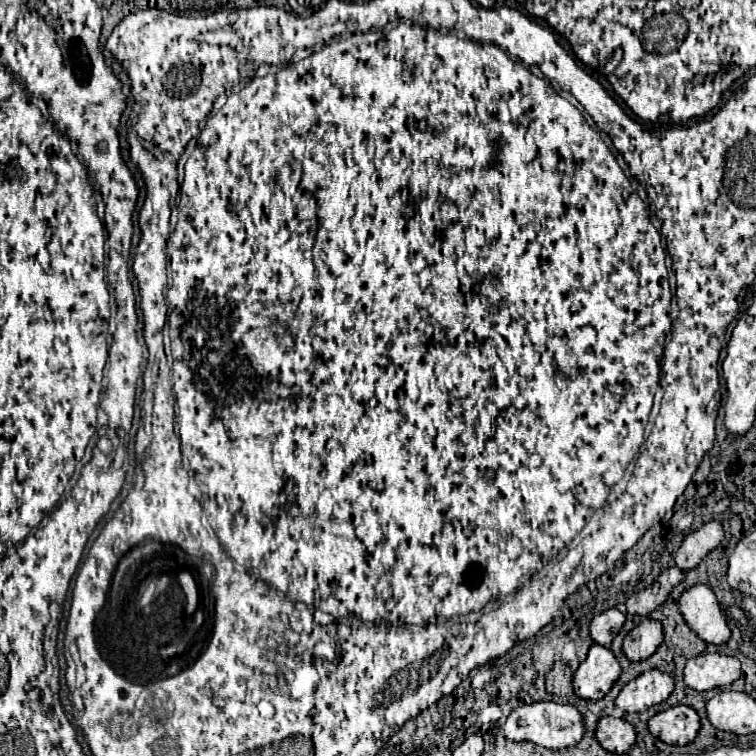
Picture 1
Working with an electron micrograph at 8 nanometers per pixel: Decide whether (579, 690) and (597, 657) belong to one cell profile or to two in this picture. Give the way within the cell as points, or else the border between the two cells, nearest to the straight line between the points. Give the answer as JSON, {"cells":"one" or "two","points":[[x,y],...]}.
{"cells":"one","points":[[591,674]]}

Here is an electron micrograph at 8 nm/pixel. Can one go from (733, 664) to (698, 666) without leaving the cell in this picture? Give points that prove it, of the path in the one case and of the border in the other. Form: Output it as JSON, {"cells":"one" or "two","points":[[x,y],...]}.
{"cells":"one","points":[[715,673]]}

